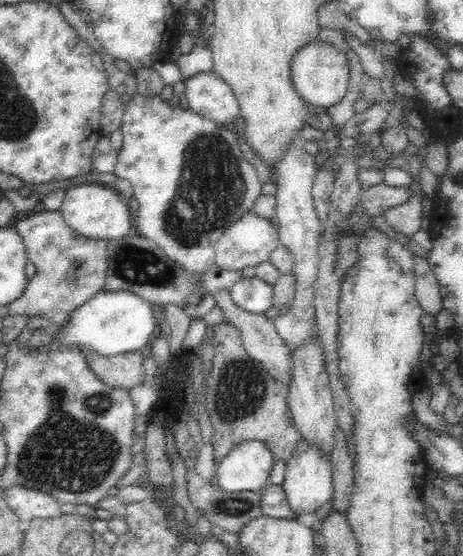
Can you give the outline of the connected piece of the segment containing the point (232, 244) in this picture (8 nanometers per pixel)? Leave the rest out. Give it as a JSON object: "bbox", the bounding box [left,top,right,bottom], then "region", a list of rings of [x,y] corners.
{"bbox":[215,211,280,271],"region":[[[253,211],[247,212],[238,220],[225,229],[219,243],[215,245],[215,263],[229,271],[240,271],[245,267],[269,262],[271,252],[280,245],[274,222],[257,216]]]}

